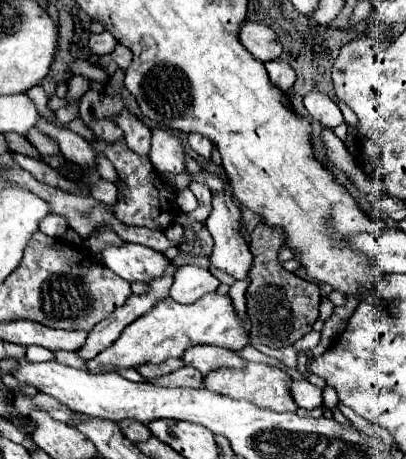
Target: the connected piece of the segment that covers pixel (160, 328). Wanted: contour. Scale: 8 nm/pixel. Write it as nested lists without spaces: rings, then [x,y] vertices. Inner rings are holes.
[[[211,292],[193,304],[177,304],[165,298],[151,312],[131,322],[121,336],[89,362],[89,372],[107,372],[113,368],[135,368],[139,364],[159,364],[167,358],[181,358],[183,352],[197,344],[213,344],[229,350],[241,350],[249,342],[249,320],[237,316],[229,294]]]

